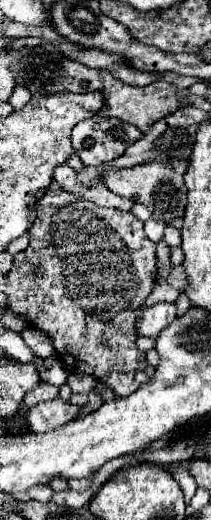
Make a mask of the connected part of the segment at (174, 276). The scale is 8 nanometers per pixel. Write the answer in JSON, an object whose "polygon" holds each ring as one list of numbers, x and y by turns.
{"polygon":[[172,265,172,269,170,269,166,281,168,281,172,287,176,287,178,291,182,291,182,287,186,287,186,273,184,273,184,267,182,267,182,265]]}

